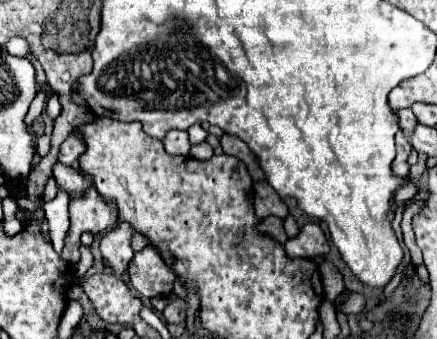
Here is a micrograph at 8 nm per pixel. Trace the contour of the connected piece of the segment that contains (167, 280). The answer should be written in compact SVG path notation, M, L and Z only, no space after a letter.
M147 245L137 251L129 263L129 279L135 293L141 297L163 297L173 291L173 283L177 279L175 271L167 265L161 251L155 245Z

